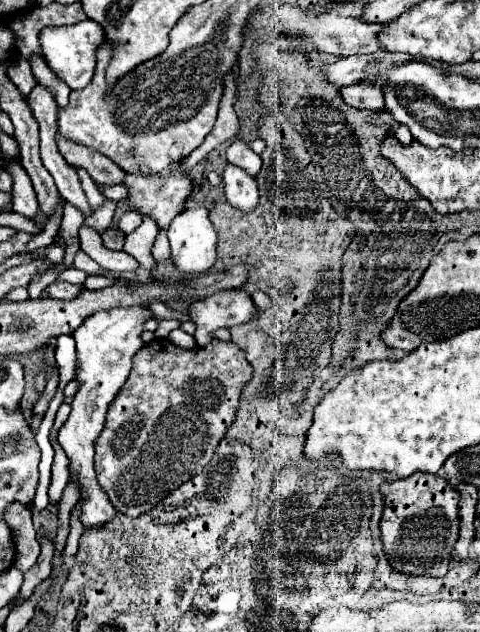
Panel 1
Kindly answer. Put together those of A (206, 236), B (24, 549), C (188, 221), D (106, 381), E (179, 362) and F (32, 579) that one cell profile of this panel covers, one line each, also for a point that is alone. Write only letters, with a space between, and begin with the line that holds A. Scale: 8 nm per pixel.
A C
B
D
E
F

